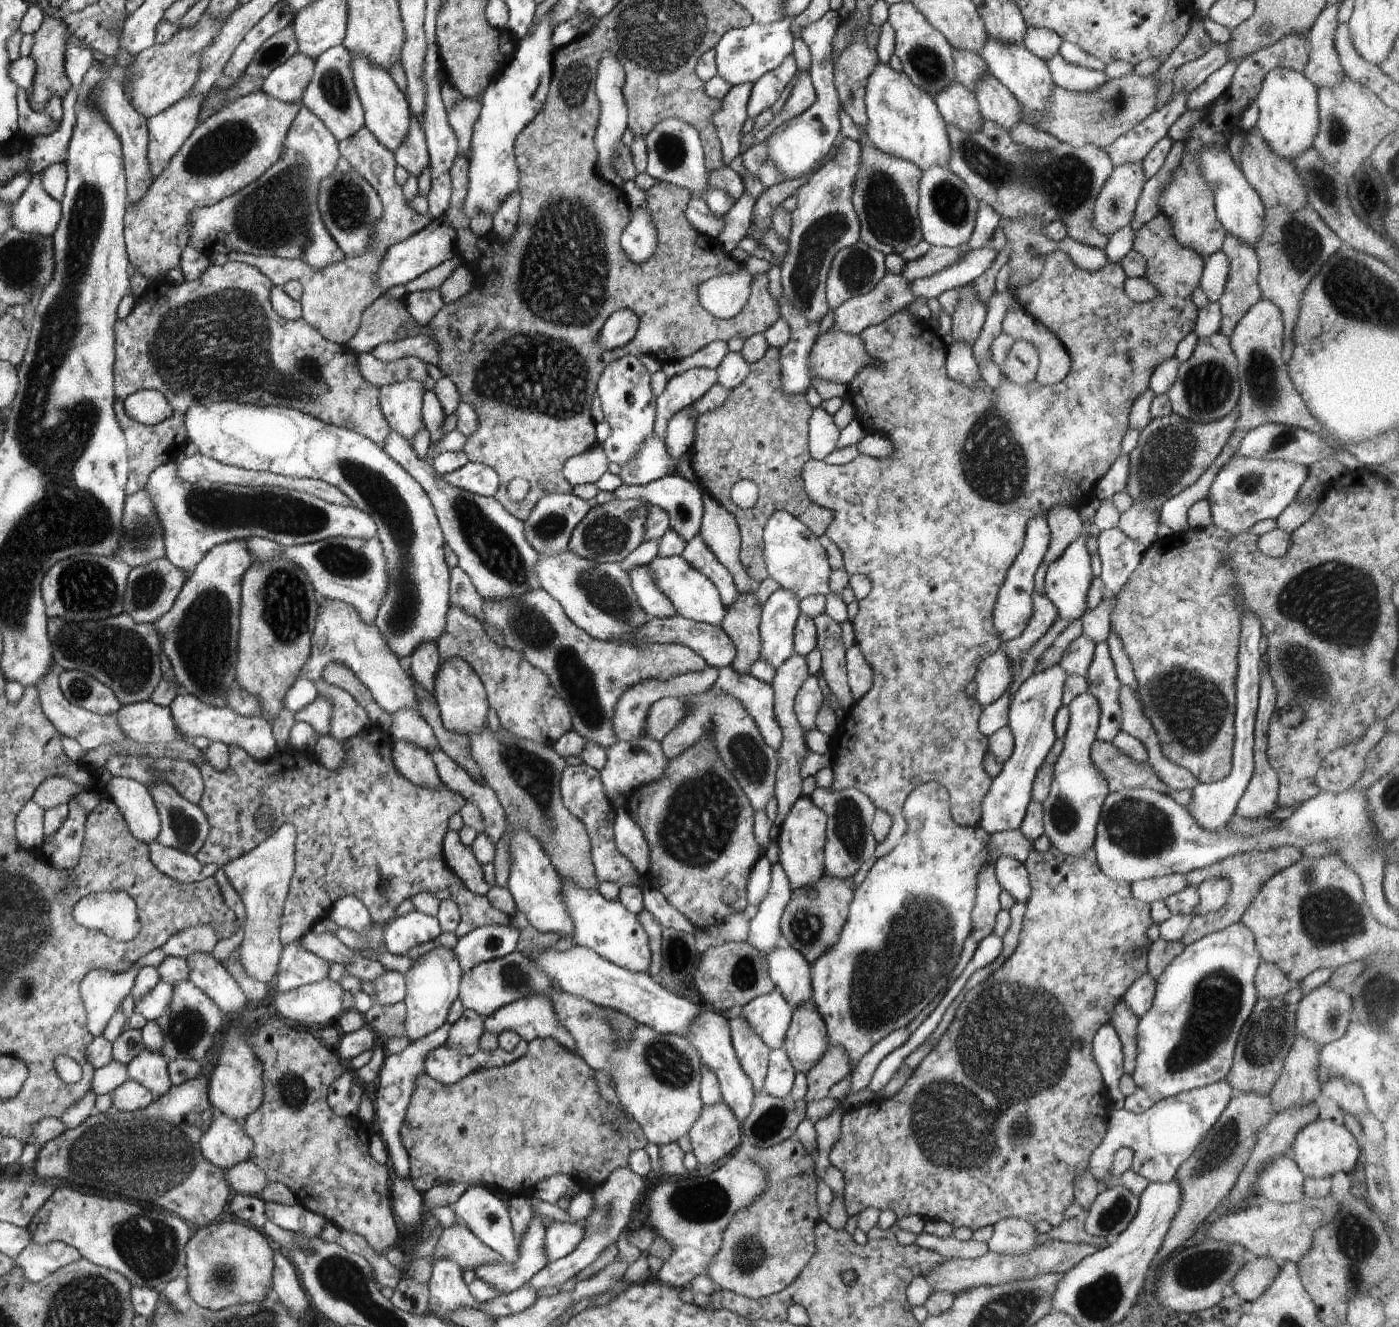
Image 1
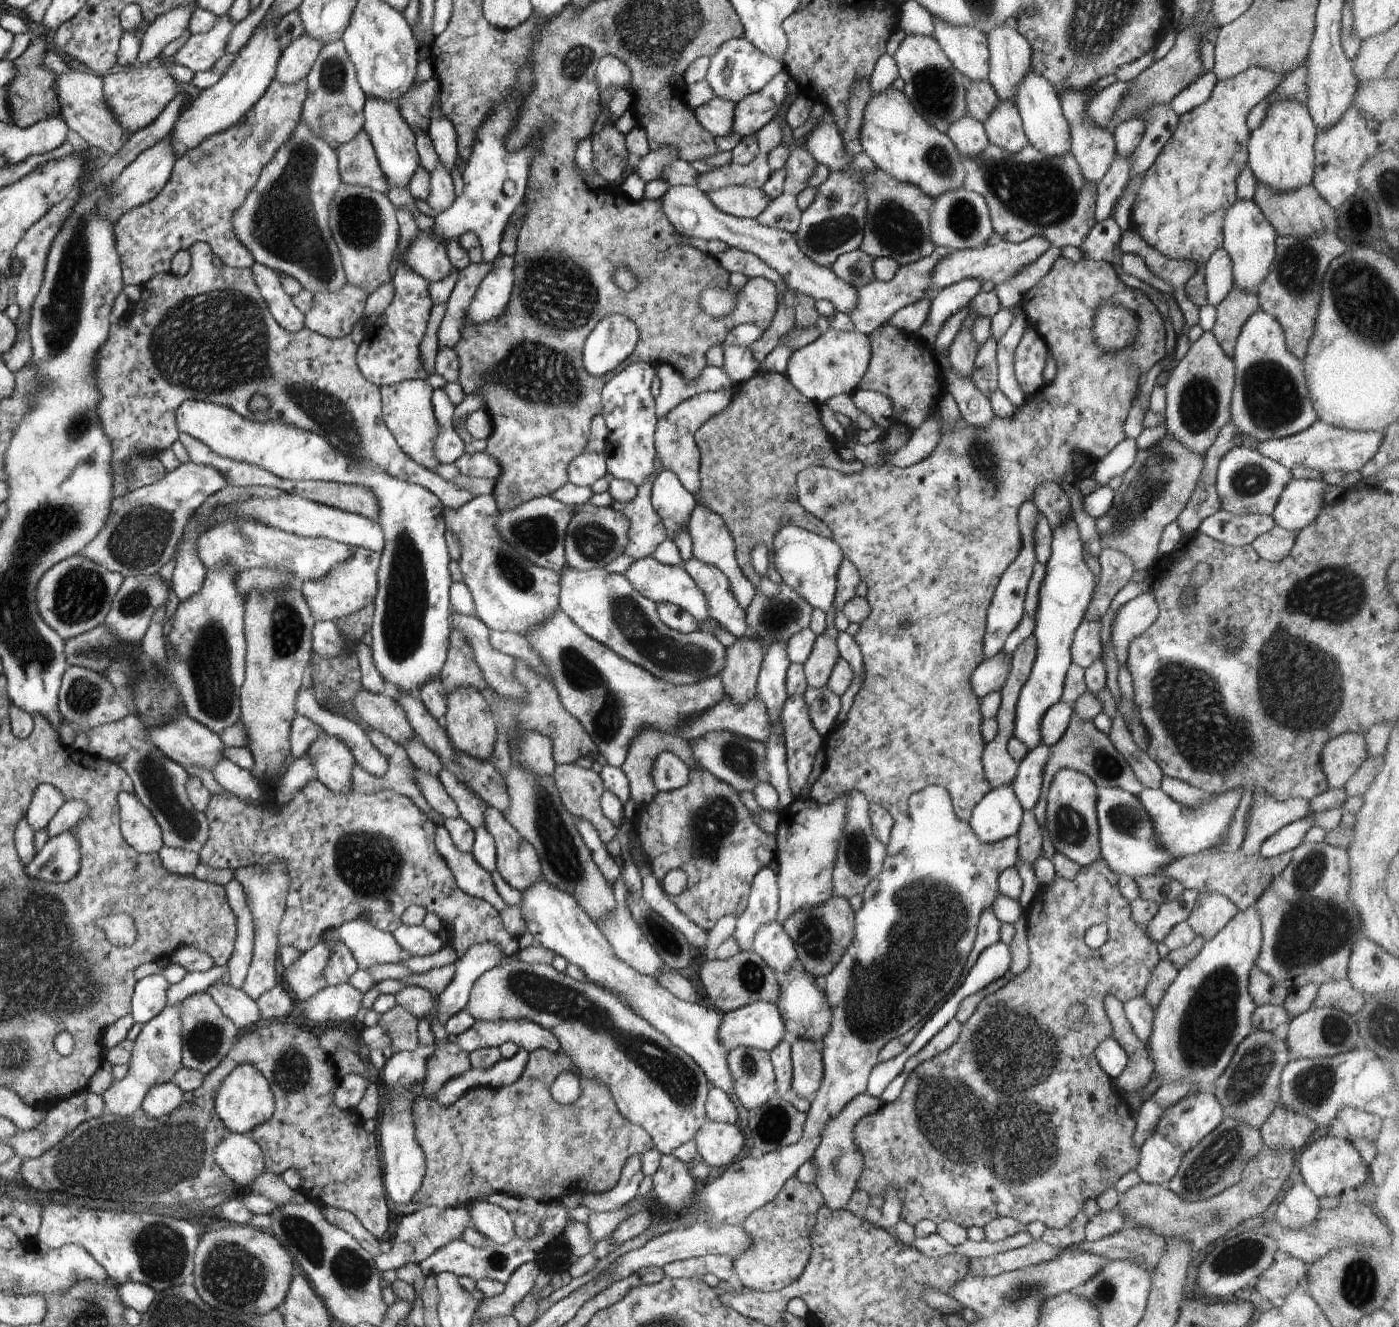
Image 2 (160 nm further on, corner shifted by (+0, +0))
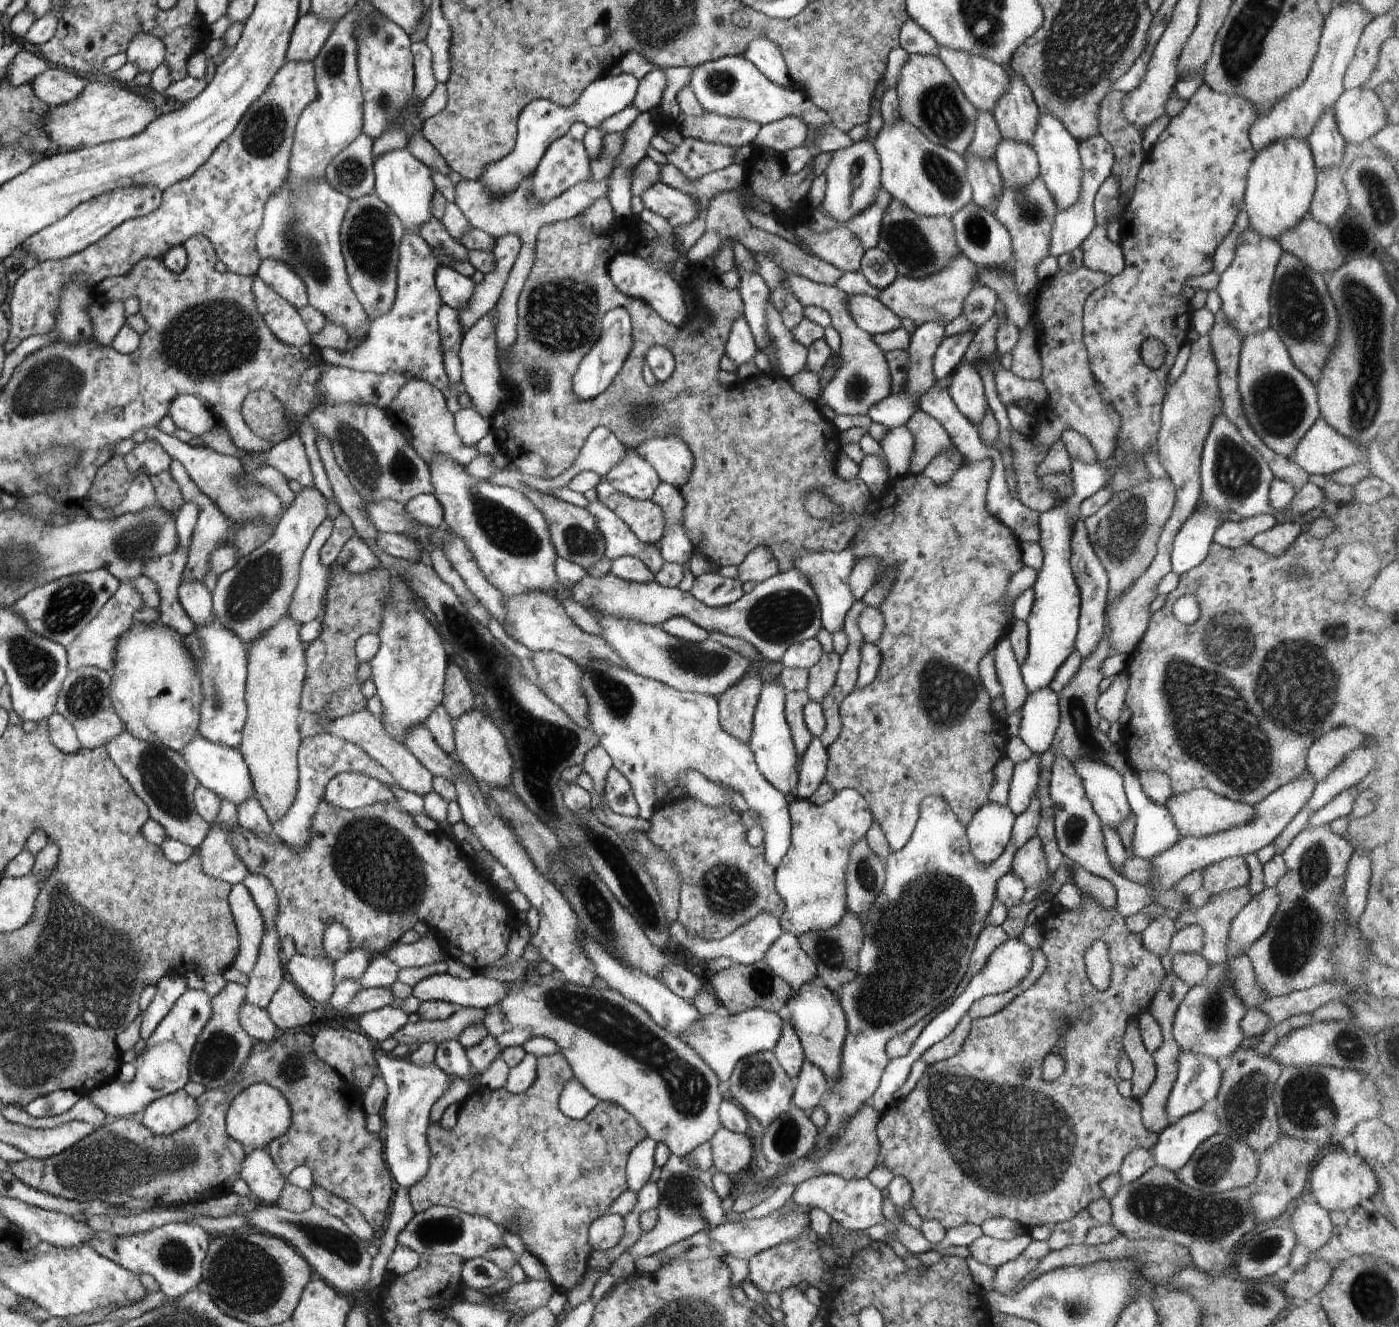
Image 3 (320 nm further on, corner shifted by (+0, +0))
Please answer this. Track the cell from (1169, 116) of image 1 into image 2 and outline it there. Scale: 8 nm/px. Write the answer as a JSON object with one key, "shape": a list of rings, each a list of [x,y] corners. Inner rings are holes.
{"shape":[[[1131,153],[1130,157],[1121,158],[1115,154],[1111,168],[1108,169],[1108,172],[1102,177],[1097,186],[1097,197],[1095,200],[1096,222],[1109,218],[1109,212],[1112,210],[1113,204],[1117,202],[1127,184],[1131,158],[1134,156],[1136,154]]]}

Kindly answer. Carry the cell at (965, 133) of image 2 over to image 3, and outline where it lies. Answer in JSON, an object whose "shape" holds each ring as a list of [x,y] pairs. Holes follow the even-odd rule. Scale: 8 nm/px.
{"shape":[[[967,152],[964,158],[967,164],[967,179],[973,192],[973,202],[994,214],[1003,192],[1003,182],[995,160],[974,159]]]}

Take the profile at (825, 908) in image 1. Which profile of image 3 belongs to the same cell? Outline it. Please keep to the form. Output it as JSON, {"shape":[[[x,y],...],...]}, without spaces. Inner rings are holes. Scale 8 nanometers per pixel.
{"shape":[[[846,911],[836,926],[825,931],[810,931],[796,937],[803,951],[814,961],[817,976],[834,994],[838,995],[841,986],[851,983],[859,973],[859,952],[864,944],[862,923],[853,912]]]}

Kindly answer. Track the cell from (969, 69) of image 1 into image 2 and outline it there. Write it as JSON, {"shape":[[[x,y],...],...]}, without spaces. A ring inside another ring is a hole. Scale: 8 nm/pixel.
{"shape":[[[971,81],[967,88],[965,103],[972,118],[983,124],[999,103],[999,98],[989,81]]]}

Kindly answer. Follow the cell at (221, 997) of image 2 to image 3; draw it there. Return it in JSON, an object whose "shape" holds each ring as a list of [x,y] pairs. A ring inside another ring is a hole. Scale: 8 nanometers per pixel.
{"shape":[[[246,1002],[241,1006],[239,1021],[242,1028],[256,1042],[273,1043],[280,1034],[279,1028],[272,1022],[266,1009],[252,1006]]]}

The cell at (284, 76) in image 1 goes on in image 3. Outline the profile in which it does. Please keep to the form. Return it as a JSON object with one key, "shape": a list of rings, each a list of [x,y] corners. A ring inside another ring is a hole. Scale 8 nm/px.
{"shape":[[[312,11],[302,15],[292,31],[287,60],[294,62],[313,61],[332,34],[335,24],[317,17]]]}

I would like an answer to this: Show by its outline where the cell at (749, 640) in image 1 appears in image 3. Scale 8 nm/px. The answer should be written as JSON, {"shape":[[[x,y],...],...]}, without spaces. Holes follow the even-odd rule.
{"shape":[[[752,668],[733,687],[719,696],[719,723],[730,736],[749,744],[753,716],[761,693],[758,668]]]}

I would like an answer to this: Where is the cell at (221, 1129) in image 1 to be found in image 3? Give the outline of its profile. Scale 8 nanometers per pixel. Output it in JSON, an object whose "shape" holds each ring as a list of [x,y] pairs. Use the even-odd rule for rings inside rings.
{"shape":[[[265,1149],[246,1151],[240,1163],[239,1176],[248,1184],[251,1196],[266,1205],[277,1202],[287,1182]]]}

